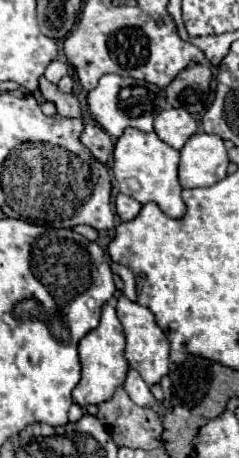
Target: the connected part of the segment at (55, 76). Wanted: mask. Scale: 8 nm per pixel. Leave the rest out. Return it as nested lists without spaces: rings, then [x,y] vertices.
[[[53,60],[49,66],[47,66],[47,70],[45,70],[45,78],[49,80],[49,82],[53,82],[53,84],[57,84],[63,76],[67,76],[69,74],[69,66],[67,64],[63,64],[63,62],[59,62],[59,60]]]

